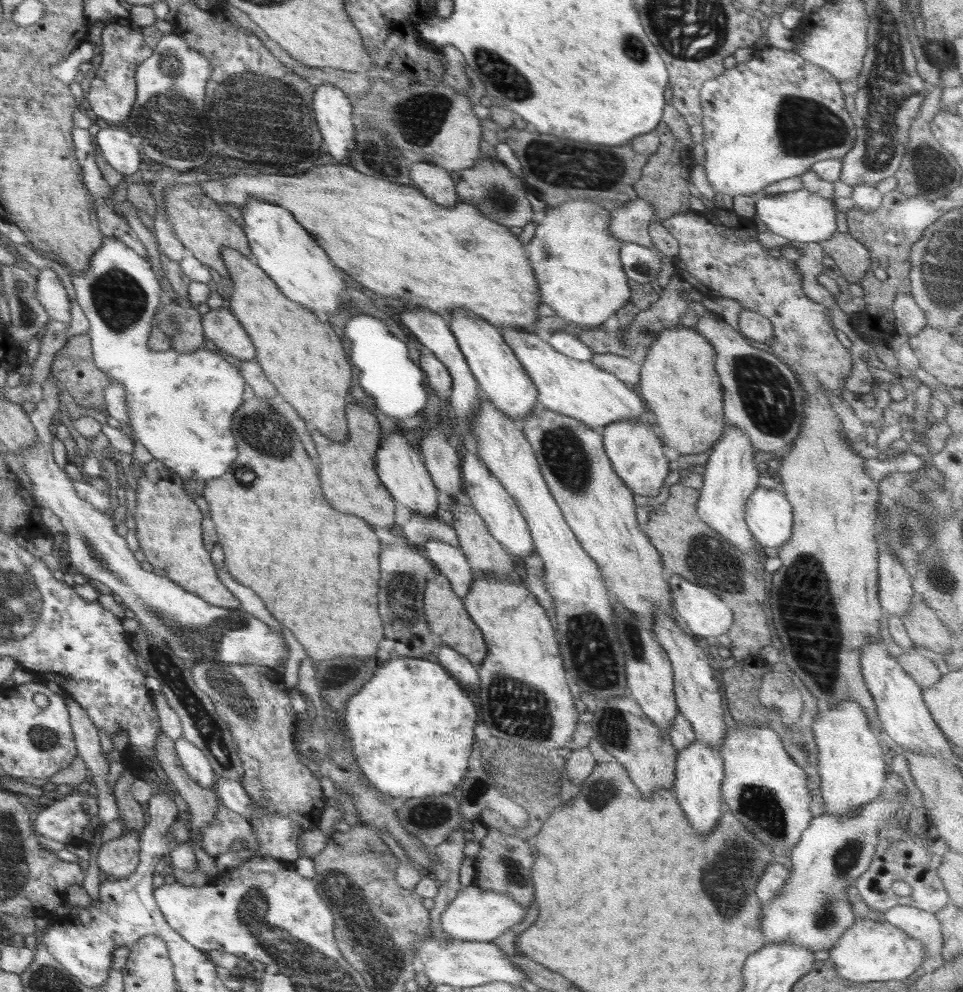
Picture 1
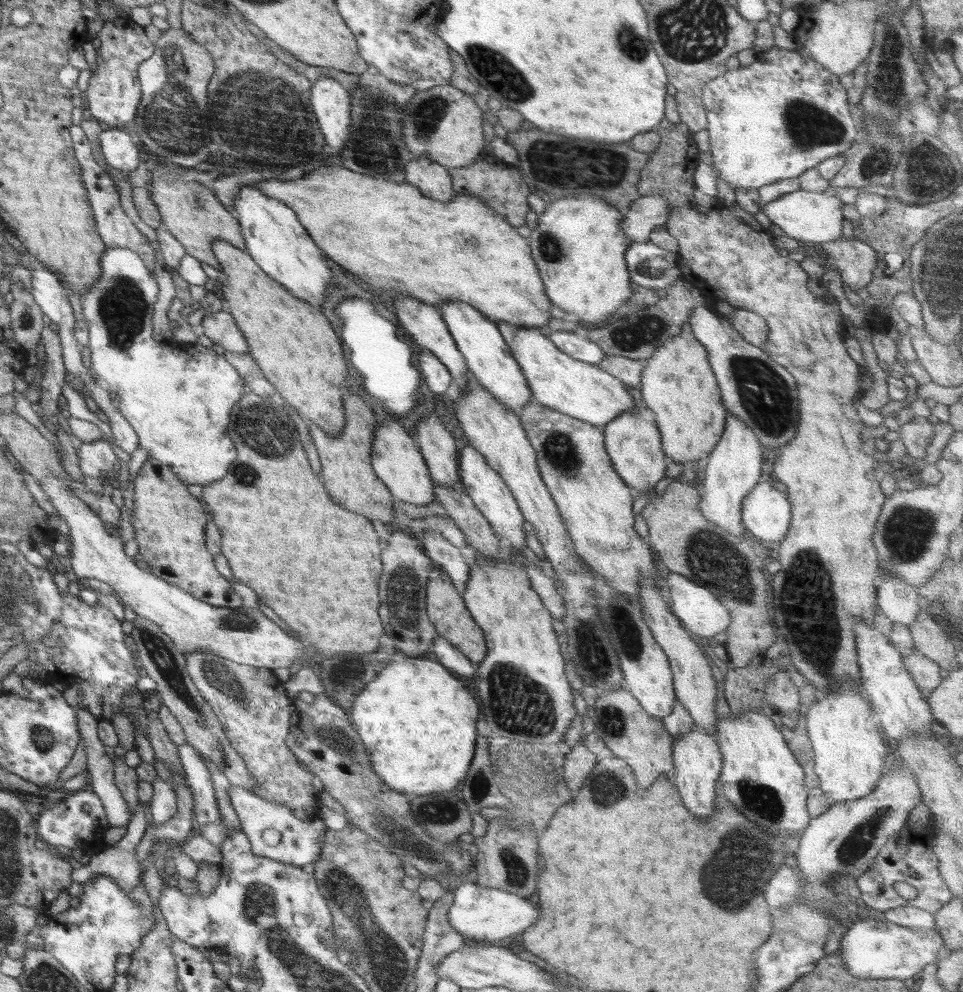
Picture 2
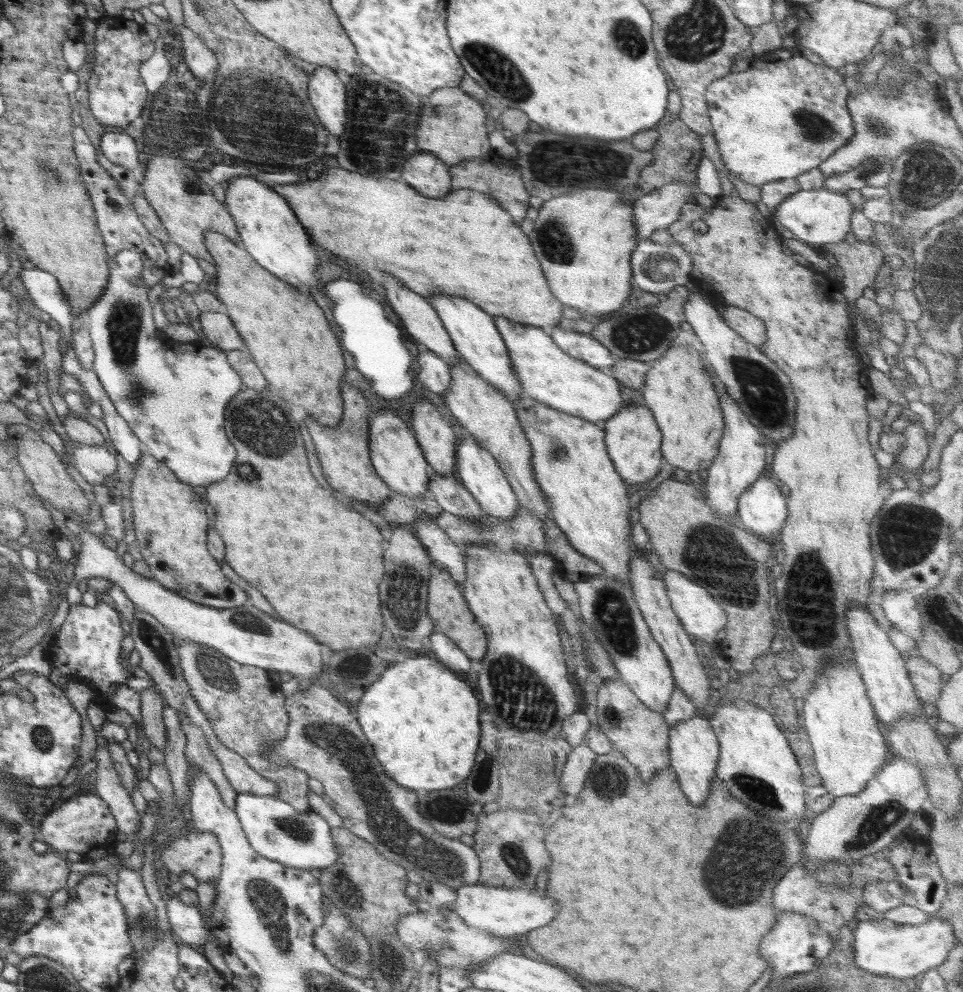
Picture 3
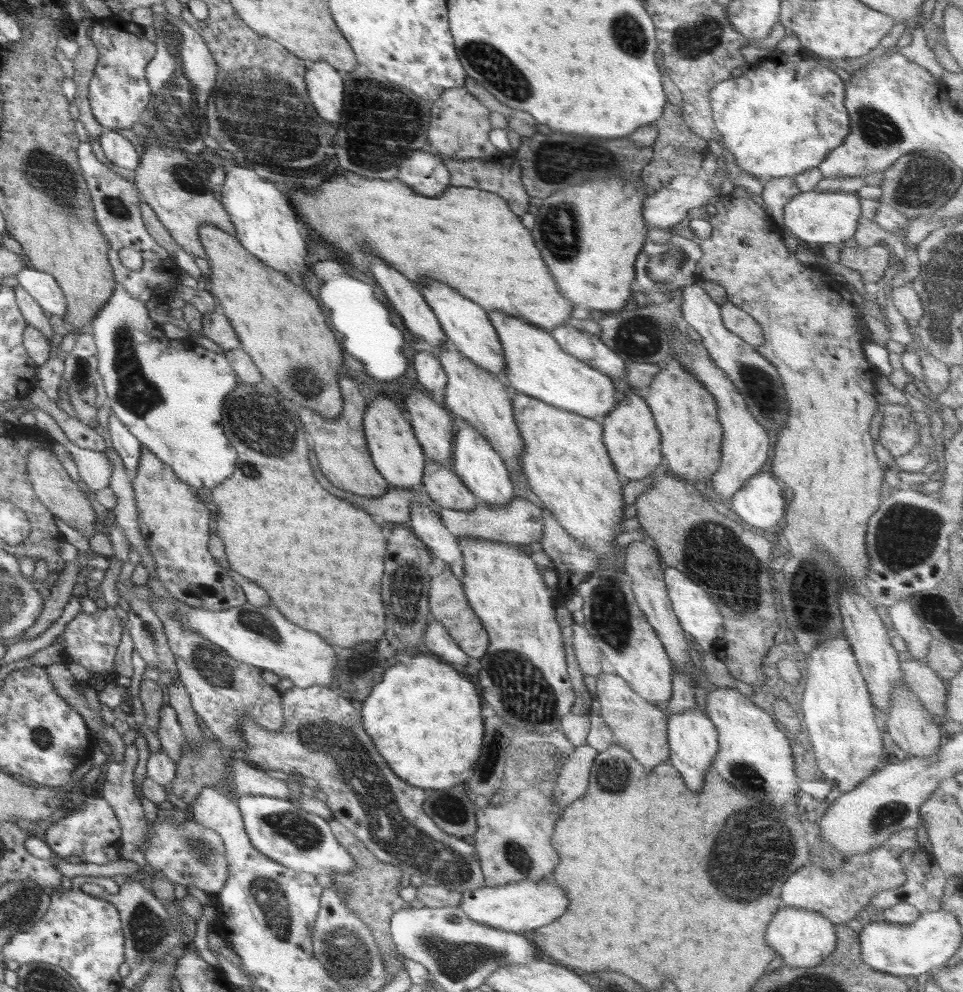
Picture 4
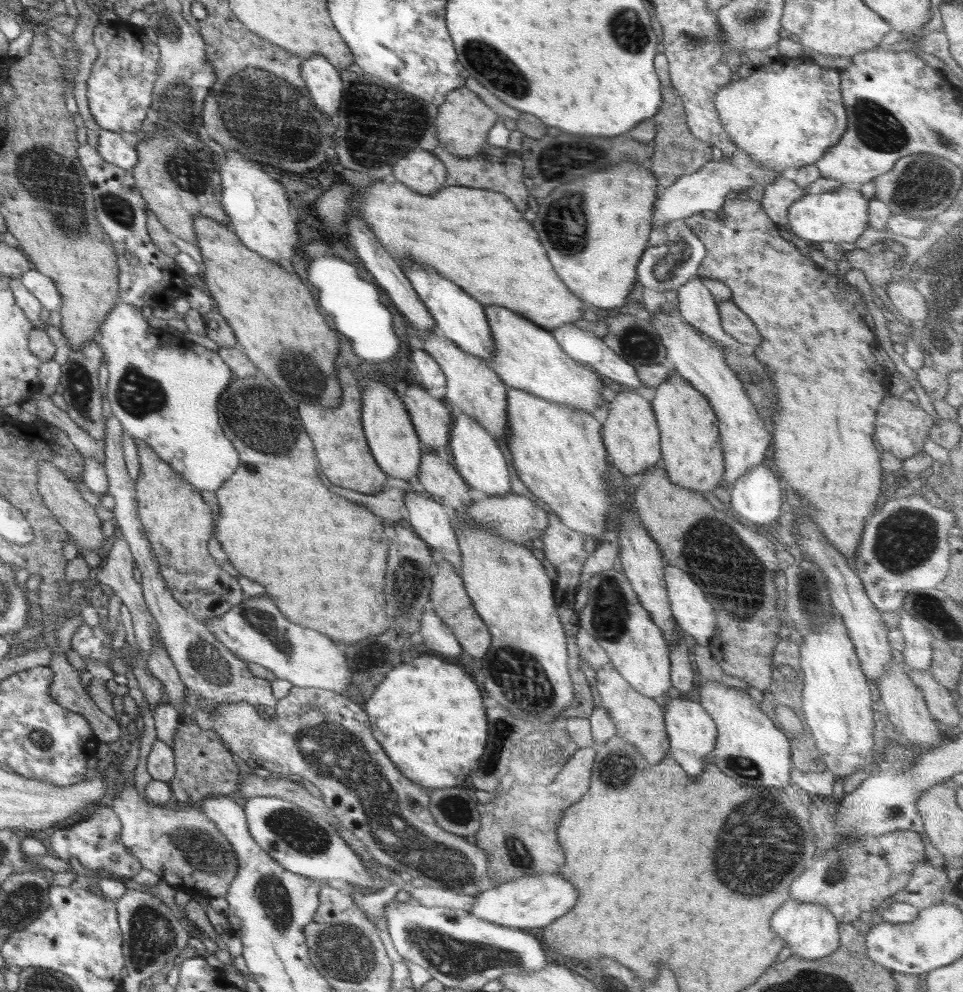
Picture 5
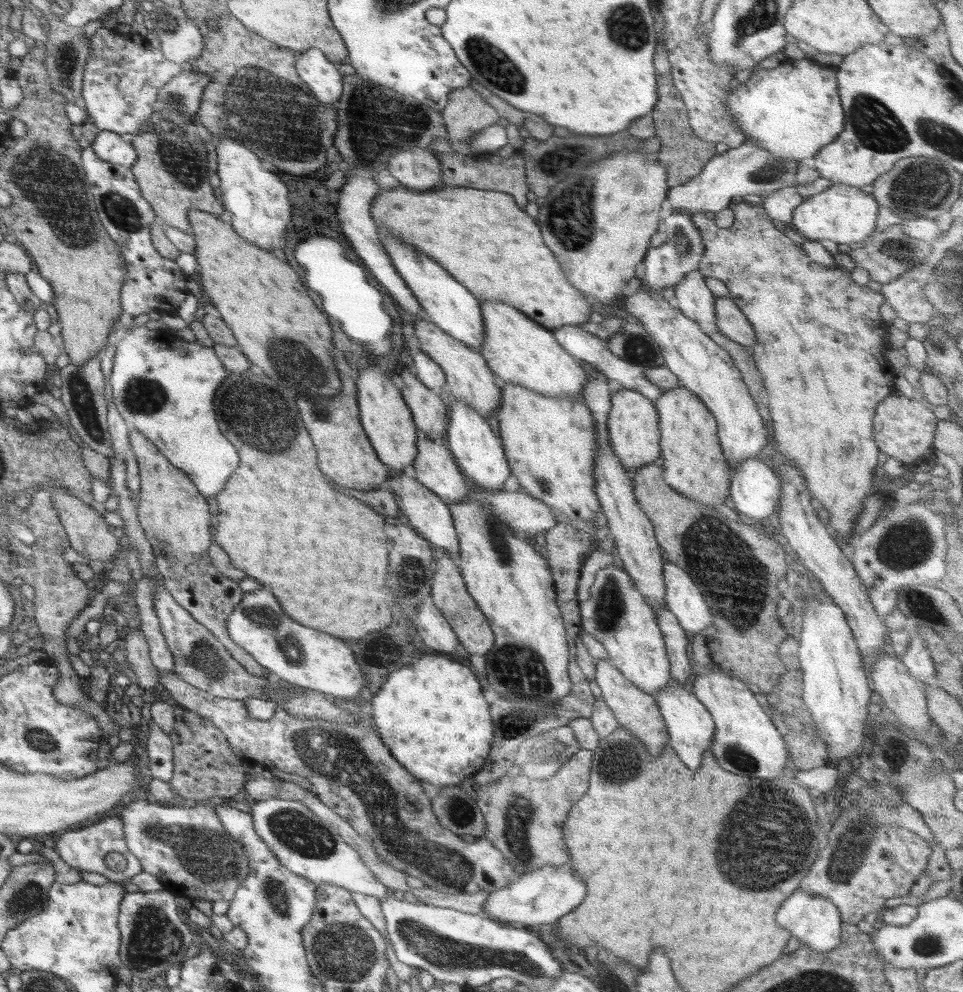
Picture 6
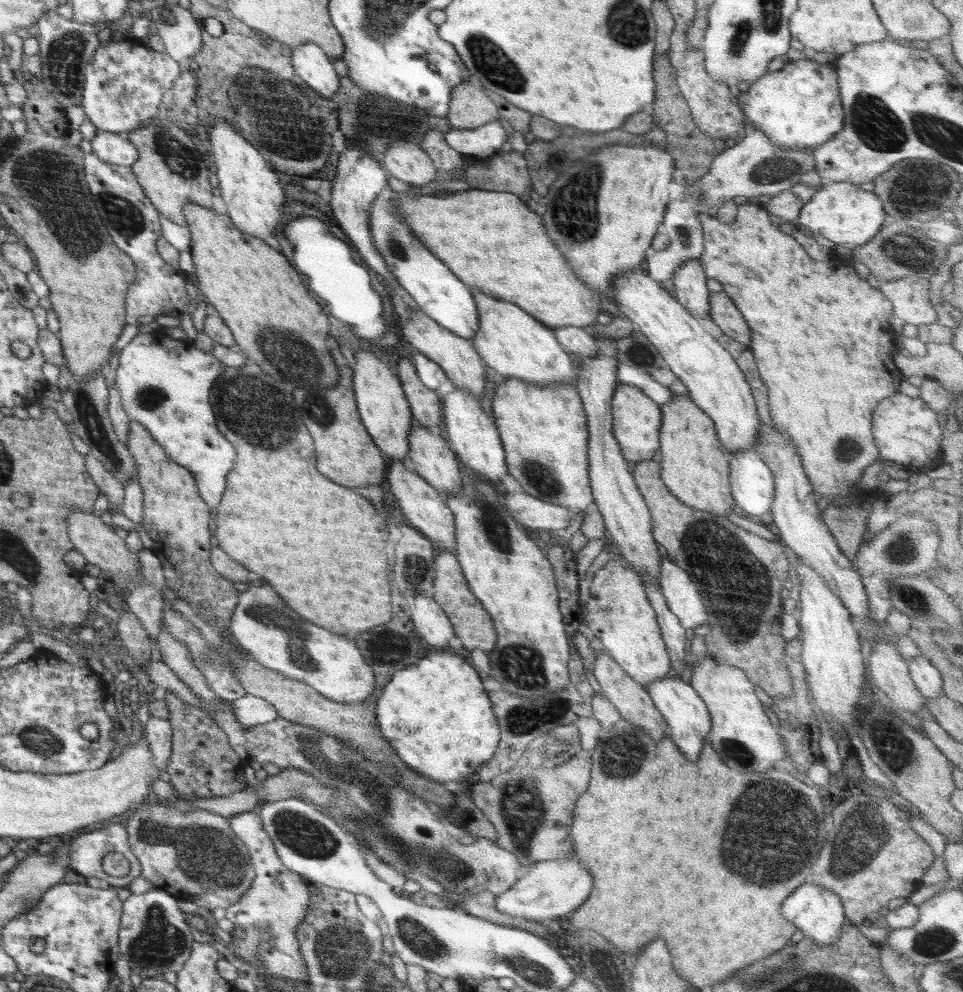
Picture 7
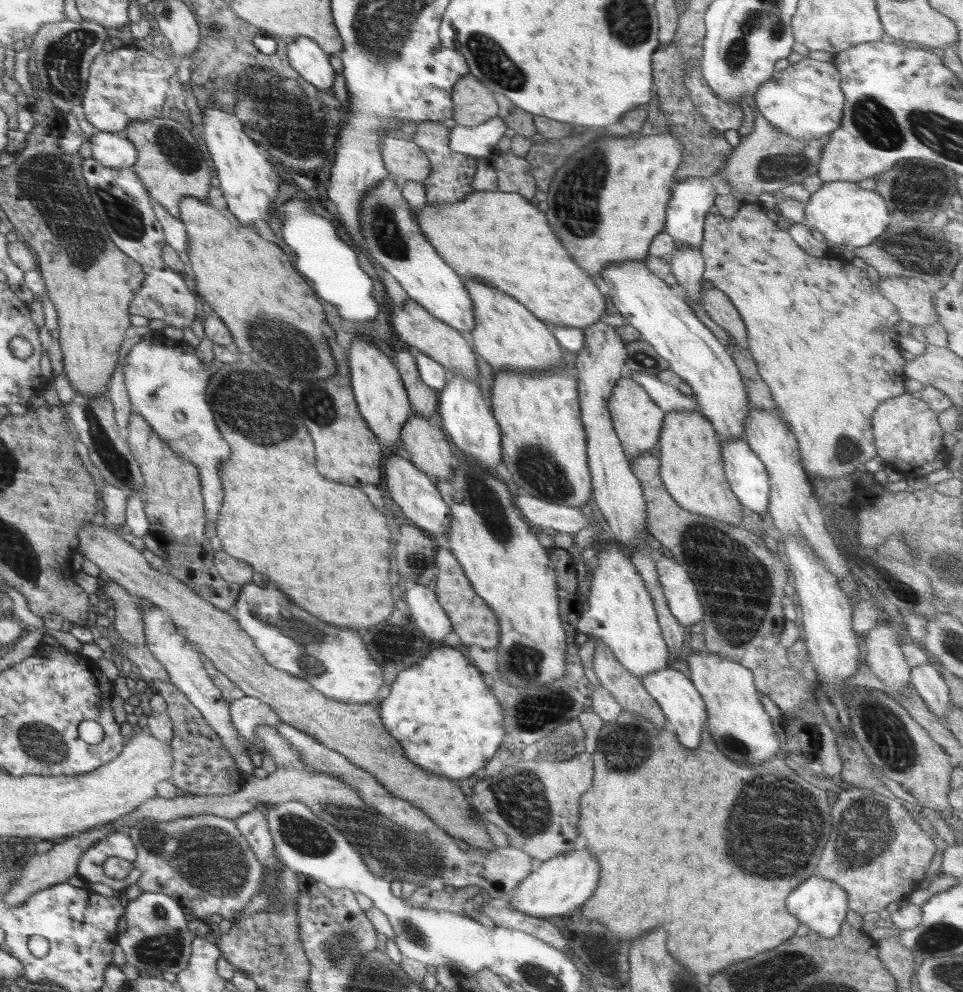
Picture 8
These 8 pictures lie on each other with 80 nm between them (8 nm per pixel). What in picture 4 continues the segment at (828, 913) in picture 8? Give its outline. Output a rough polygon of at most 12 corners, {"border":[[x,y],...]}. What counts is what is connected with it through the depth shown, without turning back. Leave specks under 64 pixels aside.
{"border":[[780,907],[765,941],[782,965],[815,967],[840,932],[818,912]]}

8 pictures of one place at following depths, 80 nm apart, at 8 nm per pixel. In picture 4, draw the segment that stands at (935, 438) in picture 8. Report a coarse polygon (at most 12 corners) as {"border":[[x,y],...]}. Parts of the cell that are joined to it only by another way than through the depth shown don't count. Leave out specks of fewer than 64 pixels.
{"border":[[883,402],[879,443],[892,456],[918,445],[912,407]]}

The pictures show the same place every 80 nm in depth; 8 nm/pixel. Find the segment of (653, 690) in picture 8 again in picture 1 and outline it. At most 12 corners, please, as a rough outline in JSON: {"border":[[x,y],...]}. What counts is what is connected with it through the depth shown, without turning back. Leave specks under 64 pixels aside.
{"border":[[695,738],[677,751],[674,794],[694,830],[722,816],[723,758]]}

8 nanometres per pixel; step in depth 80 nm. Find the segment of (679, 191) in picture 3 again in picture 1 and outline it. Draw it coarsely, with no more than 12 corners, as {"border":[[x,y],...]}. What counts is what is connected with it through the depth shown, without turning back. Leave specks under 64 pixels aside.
{"border":[[650,201],[610,211],[614,238],[654,247],[647,231],[656,221]]}

